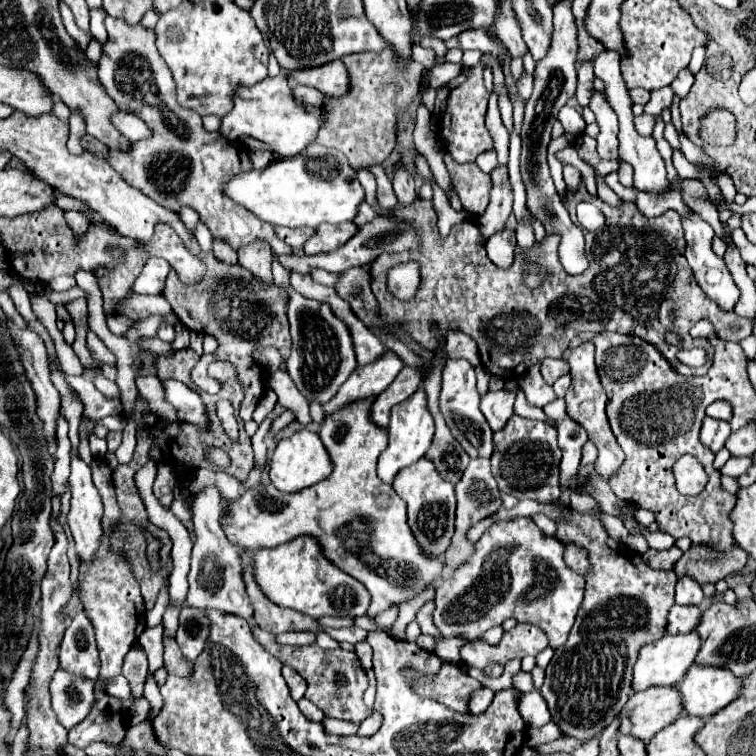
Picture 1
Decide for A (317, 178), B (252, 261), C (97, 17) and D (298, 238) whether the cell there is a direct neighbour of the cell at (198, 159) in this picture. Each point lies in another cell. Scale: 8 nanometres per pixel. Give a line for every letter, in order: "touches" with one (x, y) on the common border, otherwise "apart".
A: touches (242, 205)
B: touches (260, 240)
C: touches (106, 31)
D: touches (282, 240)

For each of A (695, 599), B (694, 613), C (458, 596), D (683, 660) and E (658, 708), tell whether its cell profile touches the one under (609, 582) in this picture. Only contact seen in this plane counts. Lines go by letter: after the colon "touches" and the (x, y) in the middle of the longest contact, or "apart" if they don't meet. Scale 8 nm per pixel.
A: touches (675, 591)
B: touches (666, 618)
C: touches (575, 615)
D: touches (638, 656)
E: touches (625, 703)

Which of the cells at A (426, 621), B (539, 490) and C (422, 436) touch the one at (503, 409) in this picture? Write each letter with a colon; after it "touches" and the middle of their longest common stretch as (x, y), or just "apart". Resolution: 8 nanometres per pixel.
A: apart
B: touches (504, 426)
C: apart

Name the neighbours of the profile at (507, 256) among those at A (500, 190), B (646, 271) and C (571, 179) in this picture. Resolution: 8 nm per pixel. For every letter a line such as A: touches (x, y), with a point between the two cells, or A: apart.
A: touches (493, 234)
B: touches (495, 263)
C: apart

